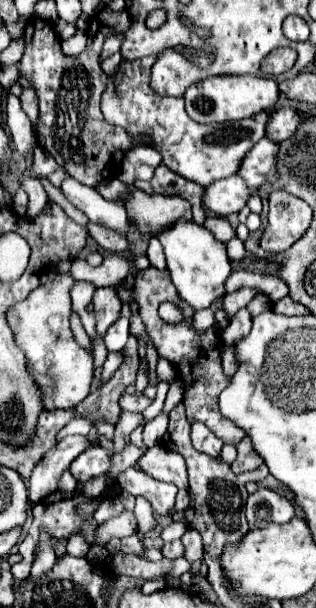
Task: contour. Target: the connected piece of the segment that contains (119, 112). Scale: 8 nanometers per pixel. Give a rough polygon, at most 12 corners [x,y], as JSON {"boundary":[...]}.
{"boundary":[[154,56],[122,62],[102,96],[108,124],[148,134],[176,174],[232,176],[268,112],[198,124],[150,88]]}

